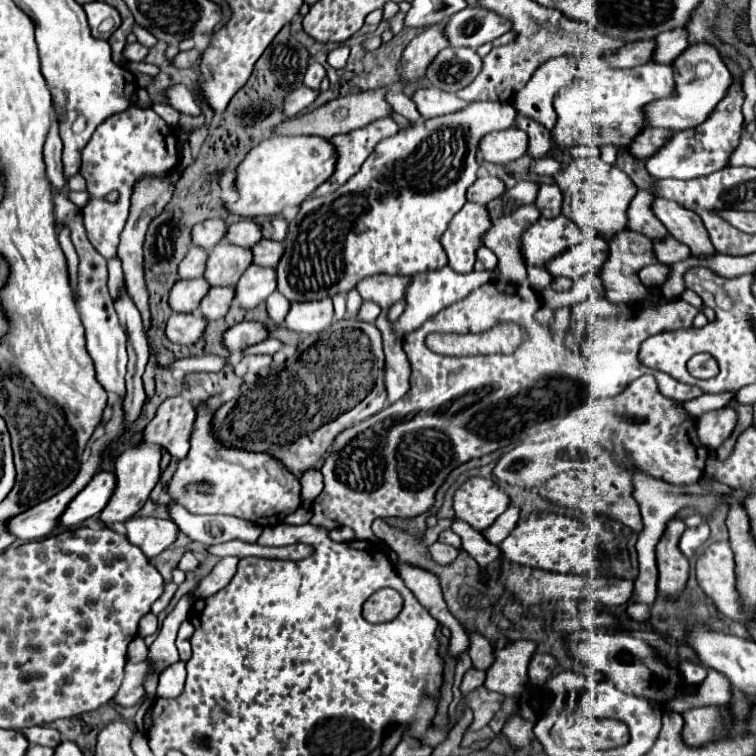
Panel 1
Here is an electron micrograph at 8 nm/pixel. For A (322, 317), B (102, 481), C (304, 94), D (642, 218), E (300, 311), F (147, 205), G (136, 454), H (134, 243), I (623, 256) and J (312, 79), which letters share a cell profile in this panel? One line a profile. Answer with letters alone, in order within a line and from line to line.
A E
B
C
D
F H
G
I
J

